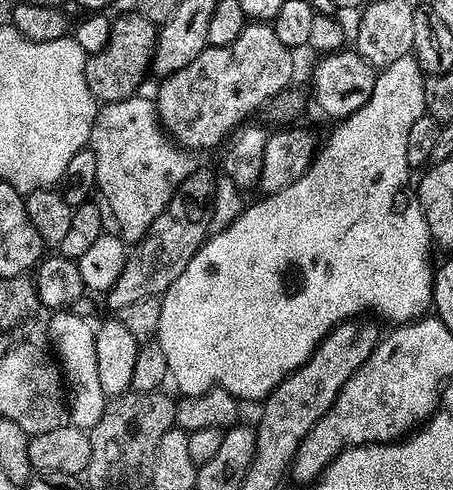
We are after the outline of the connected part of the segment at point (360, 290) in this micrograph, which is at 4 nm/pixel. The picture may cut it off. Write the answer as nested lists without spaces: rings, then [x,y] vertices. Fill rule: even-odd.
[[[409,55],[398,59],[398,63],[390,63],[385,69],[379,70],[374,83],[374,91],[366,103],[354,115],[343,118],[340,125],[328,137],[328,142],[319,146],[318,152],[312,158],[307,173],[302,175],[290,187],[280,189],[276,193],[261,196],[256,201],[244,207],[241,213],[228,227],[220,232],[213,232],[205,241],[204,246],[196,252],[194,259],[186,263],[186,271],[174,279],[174,283],[162,295],[162,319],[158,340],[162,347],[162,355],[166,355],[168,376],[171,384],[176,384],[183,396],[202,395],[211,389],[224,389],[241,402],[263,402],[290,374],[302,363],[310,359],[312,352],[332,328],[339,325],[342,319],[356,319],[369,309],[377,318],[385,317],[388,323],[411,323],[417,317],[425,316],[432,303],[432,279],[434,276],[434,261],[428,258],[428,252],[434,249],[430,231],[426,227],[426,219],[420,210],[419,201],[413,199],[404,190],[410,170],[406,163],[406,135],[410,135],[410,127],[414,127],[414,119],[425,116],[424,111],[424,79],[416,65],[415,57]]]

